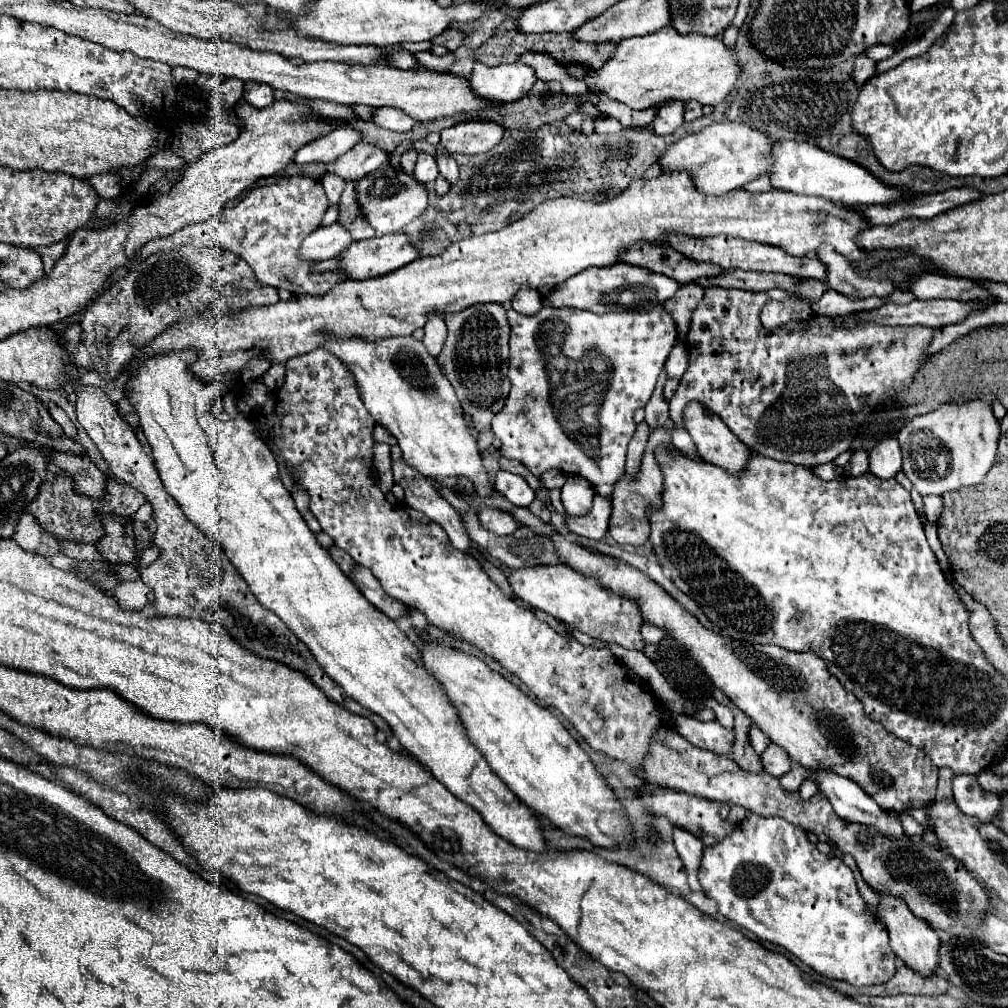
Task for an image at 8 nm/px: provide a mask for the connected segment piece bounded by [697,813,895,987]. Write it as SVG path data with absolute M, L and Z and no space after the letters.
M749 813L749 817L735 827L733 833L729 833L721 843L715 843L713 847L705 847L703 851L703 857L701 857L701 867L697 871L697 877L699 877L699 883L705 891L705 895L709 899L713 899L717 903L717 911L727 917L729 921L737 923L739 927L755 933L759 939L763 941L769 941L769 943L775 943L775 945L781 945L783 949L787 949L789 953L793 953L795 957L799 957L805 965L809 965L811 969L815 969L817 973L821 973L823 977L829 977L829 979L841 979L841 981L847 981L851 985L857 985L857 987L863 987L863 985L879 985L879 983L885 983L893 973L895 973L895 955L891 953L889 949L889 943L887 943L887 931L885 927L881 927L881 921L875 919L873 915L869 915L865 911L865 901L863 897L859 895L859 889L857 889L857 883L855 883L855 877L853 877L853 871L841 861L841 857L833 857L829 859L827 855L821 855L817 851L817 847L813 843L809 843L805 831L801 827L795 827L791 823L787 823L785 819L781 817L761 817L761 815L755 815L755 813Z

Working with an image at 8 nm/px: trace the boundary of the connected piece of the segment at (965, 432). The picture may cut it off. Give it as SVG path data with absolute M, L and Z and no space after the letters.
M973 399L973 403L943 403L939 409L913 417L907 425L897 433L901 453L903 453L903 473L913 483L913 487L921 495L943 495L947 491L957 491L959 487L979 485L989 469L995 465L997 447L1001 439L1001 421L993 415L989 403L981 403Z

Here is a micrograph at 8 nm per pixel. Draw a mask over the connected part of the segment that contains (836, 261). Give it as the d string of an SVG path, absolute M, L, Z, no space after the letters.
M819 247L817 257L829 267L829 279L827 285L835 289L837 293L849 297L849 299L867 299L871 295L877 297L889 297L895 289L895 285L889 279L865 279L855 273L853 265L843 259L835 249L831 247Z

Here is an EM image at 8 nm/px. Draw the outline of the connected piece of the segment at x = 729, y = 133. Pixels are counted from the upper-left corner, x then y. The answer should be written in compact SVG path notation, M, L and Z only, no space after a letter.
M725 121L685 135L661 155L659 163L665 167L665 171L689 169L701 193L721 195L765 175L769 167L773 167L773 143L777 143L777 139L765 131L757 131L745 123Z

